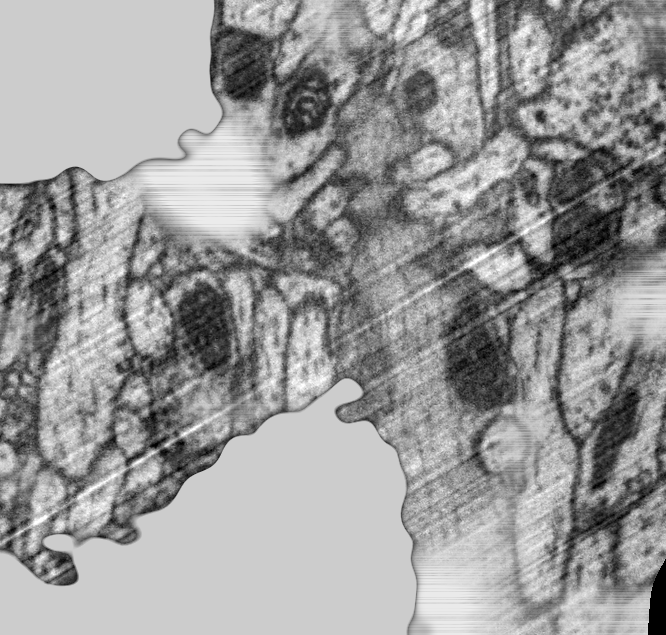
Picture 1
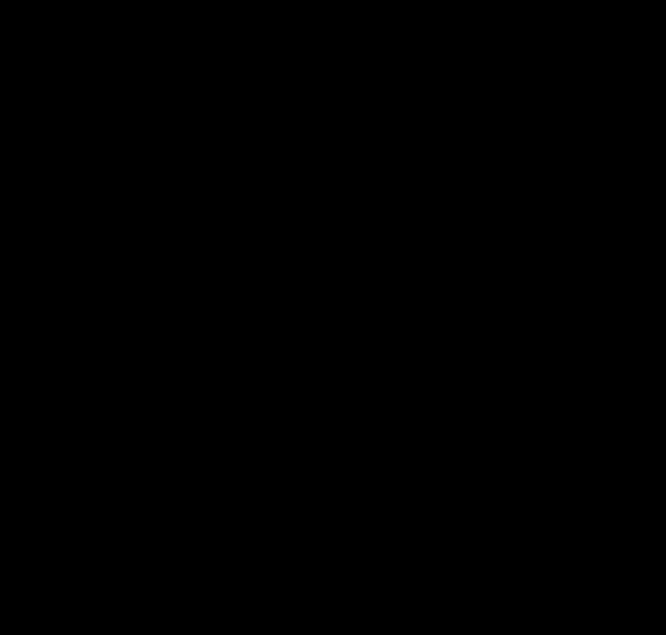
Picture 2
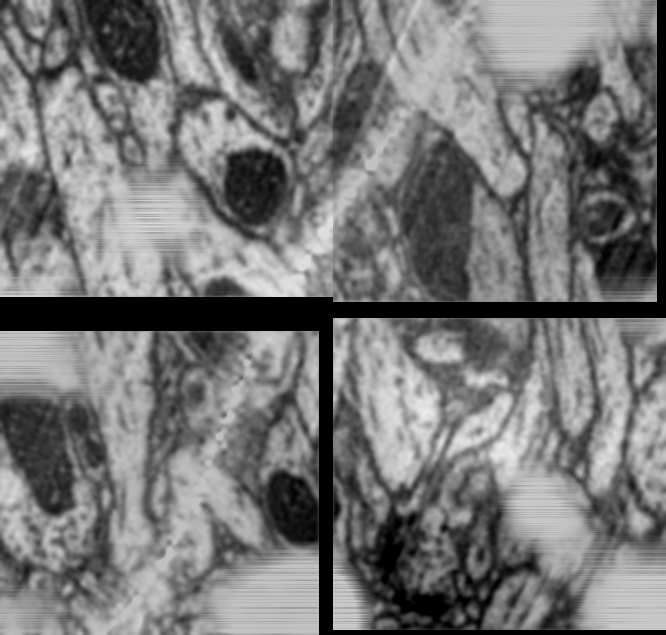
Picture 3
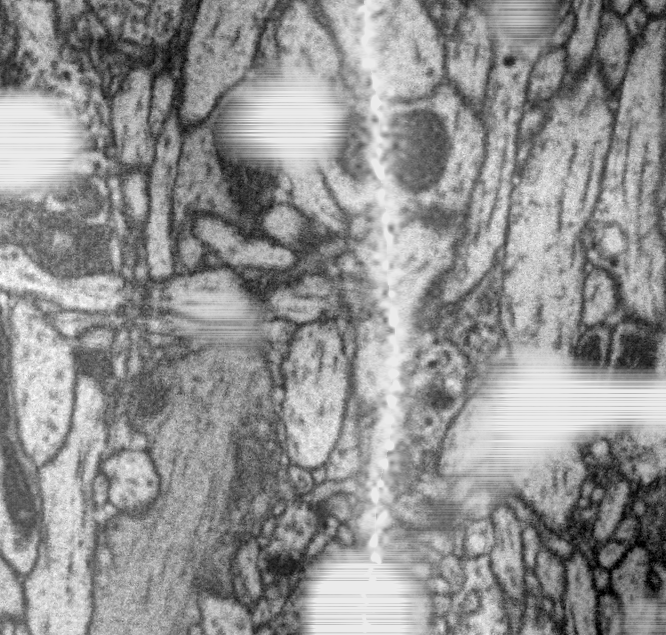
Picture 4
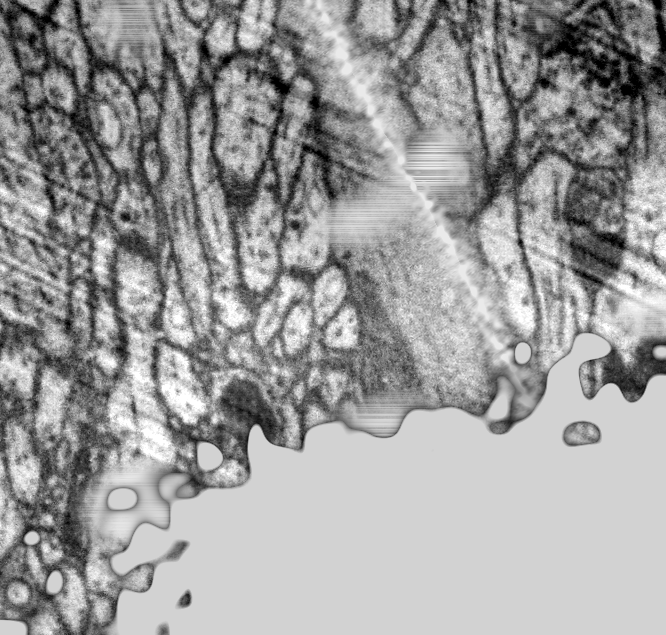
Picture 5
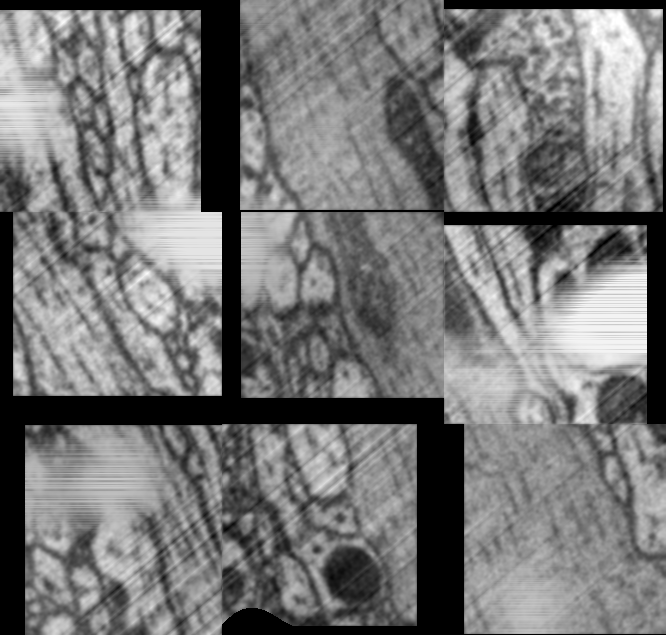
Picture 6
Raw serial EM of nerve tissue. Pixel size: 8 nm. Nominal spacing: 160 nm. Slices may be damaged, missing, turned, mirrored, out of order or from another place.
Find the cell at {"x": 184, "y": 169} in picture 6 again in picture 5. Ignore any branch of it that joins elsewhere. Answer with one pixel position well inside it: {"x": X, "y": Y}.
{"x": 246, "y": 99}

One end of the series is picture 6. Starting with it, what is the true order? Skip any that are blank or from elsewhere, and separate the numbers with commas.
6, 5, 1, 4, 3

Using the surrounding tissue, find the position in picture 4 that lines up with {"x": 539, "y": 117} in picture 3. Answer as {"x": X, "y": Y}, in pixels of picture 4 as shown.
{"x": 136, "y": 89}

